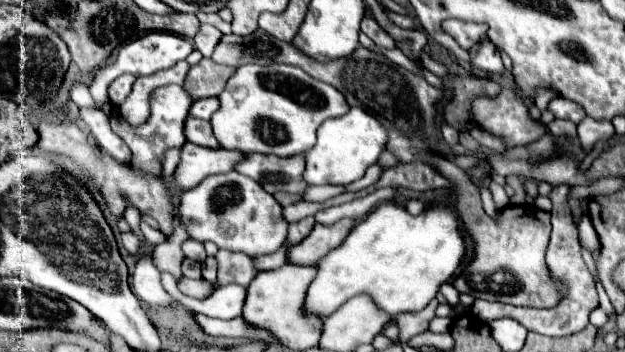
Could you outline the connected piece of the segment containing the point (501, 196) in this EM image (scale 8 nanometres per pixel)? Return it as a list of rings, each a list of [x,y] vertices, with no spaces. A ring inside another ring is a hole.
[[[490,182],[490,192],[492,192],[492,198],[494,198],[498,208],[508,208],[510,206],[510,198],[508,198],[504,186],[500,186],[496,182]]]

